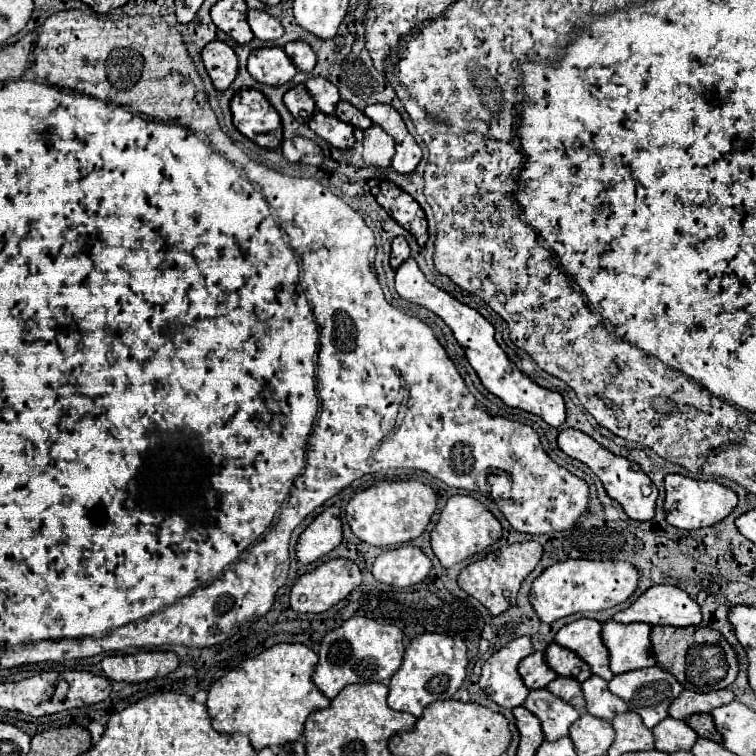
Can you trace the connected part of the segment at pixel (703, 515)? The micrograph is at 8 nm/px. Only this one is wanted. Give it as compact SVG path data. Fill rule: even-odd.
M670 473L664 477L664 483L666 483L666 499L664 499L666 521L678 529L692 531L692 529L716 525L724 517L728 517L738 503L736 493L716 481L696 481L684 475Z

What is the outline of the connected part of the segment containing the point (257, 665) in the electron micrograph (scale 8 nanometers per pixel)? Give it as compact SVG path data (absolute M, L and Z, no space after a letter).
M298 643L274 645L258 657L240 663L208 691L206 707L212 727L220 733L240 731L248 735L256 751L298 739L304 731L306 717L330 705L330 701L320 695L318 687L312 683L316 663L318 655L310 647Z

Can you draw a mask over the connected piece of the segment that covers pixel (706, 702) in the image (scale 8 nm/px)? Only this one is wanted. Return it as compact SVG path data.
M684 689L670 705L668 715L674 719L686 719L694 713L710 713L716 707L722 707L734 699L730 689L722 691L710 691L710 693L694 693Z

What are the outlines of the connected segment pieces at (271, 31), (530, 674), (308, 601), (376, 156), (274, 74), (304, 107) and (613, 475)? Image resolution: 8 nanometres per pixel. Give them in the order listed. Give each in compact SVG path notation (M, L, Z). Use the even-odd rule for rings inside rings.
M250 9L248 11L248 23L252 27L252 33L260 41L274 41L274 39L282 37L282 33L284 33L284 27L282 27L280 19L270 15L270 13L266 13L266 11Z
M530 653L528 657L524 657L518 665L518 673L522 675L522 681L528 689L544 689L550 681L558 677L546 665L542 653Z
M330 559L310 573L304 573L290 591L290 607L300 613L322 613L350 595L362 581L360 569L350 559Z
M372 125L370 129L364 131L364 141L362 141L362 157L366 163L372 163L376 167L390 167L390 159L394 155L394 139L384 133L382 127Z
M262 47L248 57L250 75L266 85L284 85L296 75L294 63L284 55L282 47Z
M296 85L292 87L286 95L284 95L284 105L288 107L288 111L294 115L296 121L306 123L310 119L310 115L314 113L316 105L312 101L312 97L308 95L304 85Z
M562 429L560 435L558 435L558 447L568 455L568 457L574 457L578 461L582 461L584 465L588 465L596 477L602 481L606 493L618 501L624 509L624 513L630 517L630 519L636 519L636 521L650 521L654 517L654 501L658 497L658 491L654 489L652 481L648 479L648 475L640 469L638 463L630 463L628 459L624 457L616 457L612 455L610 451L606 451L602 445L598 445L592 437L588 437L586 433L582 431L576 431L576 429ZM642 485L650 485L652 487L652 493L645 497L642 495Z

